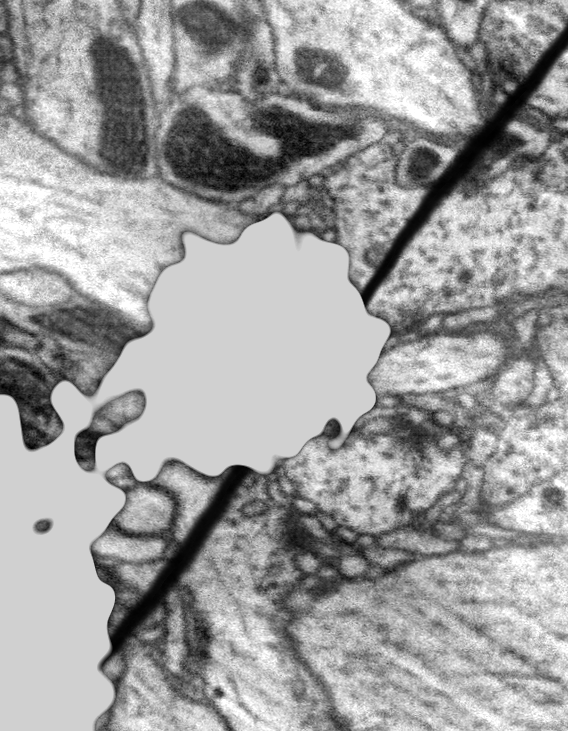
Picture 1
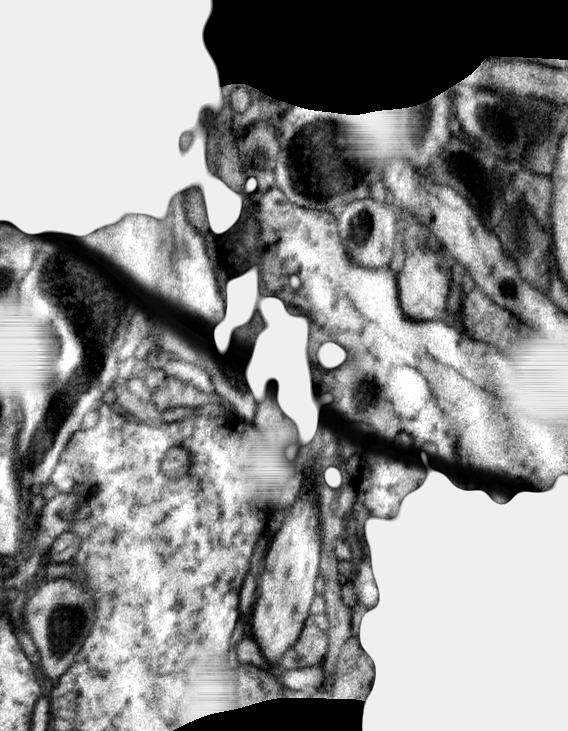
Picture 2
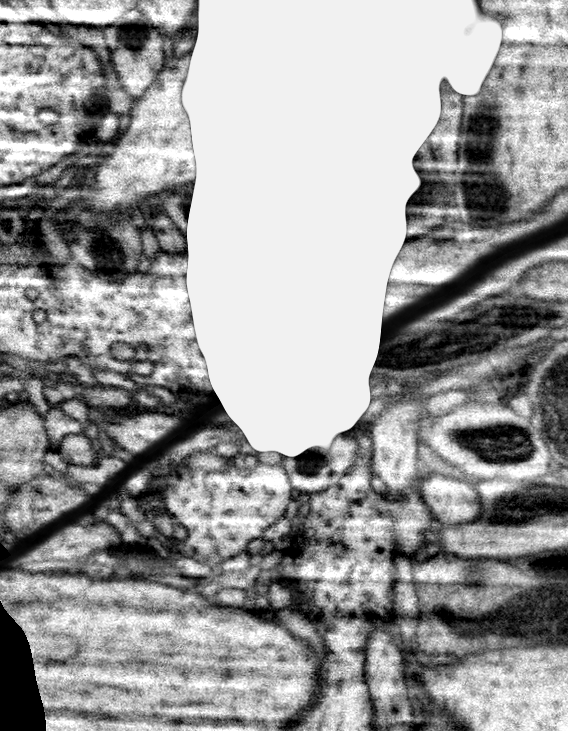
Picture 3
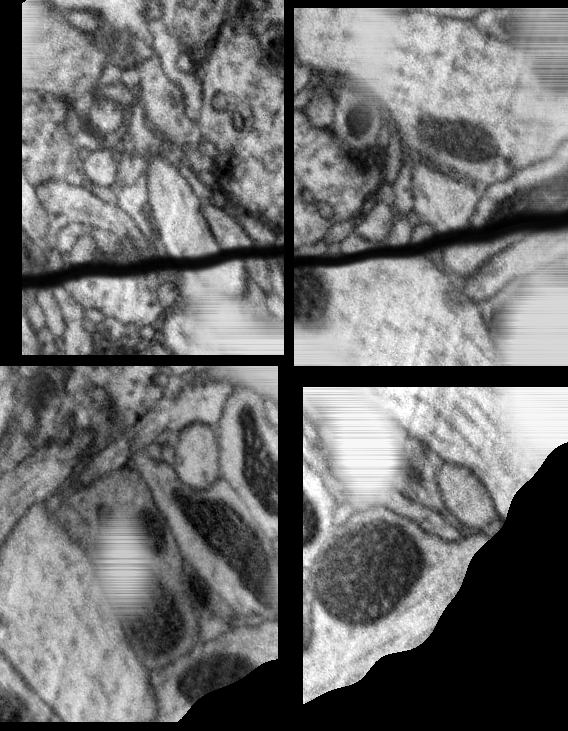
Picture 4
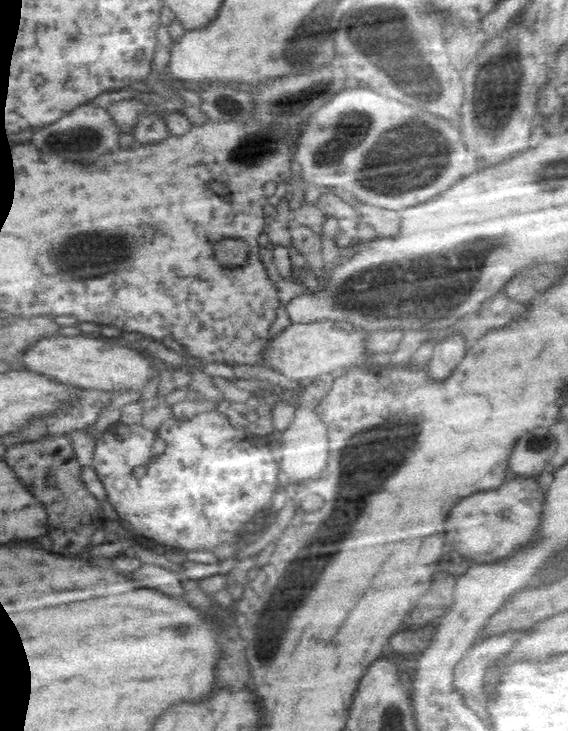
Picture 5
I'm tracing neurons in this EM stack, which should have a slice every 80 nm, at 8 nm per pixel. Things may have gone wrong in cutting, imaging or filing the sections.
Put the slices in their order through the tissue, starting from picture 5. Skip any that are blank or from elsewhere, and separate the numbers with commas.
5, 2, 1, 3, 4

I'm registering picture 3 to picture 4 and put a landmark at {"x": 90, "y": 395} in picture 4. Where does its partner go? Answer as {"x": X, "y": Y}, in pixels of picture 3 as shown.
{"x": 337, "y": 556}

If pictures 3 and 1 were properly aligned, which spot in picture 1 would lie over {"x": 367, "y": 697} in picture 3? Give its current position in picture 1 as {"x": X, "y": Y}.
{"x": 215, "y": 656}

